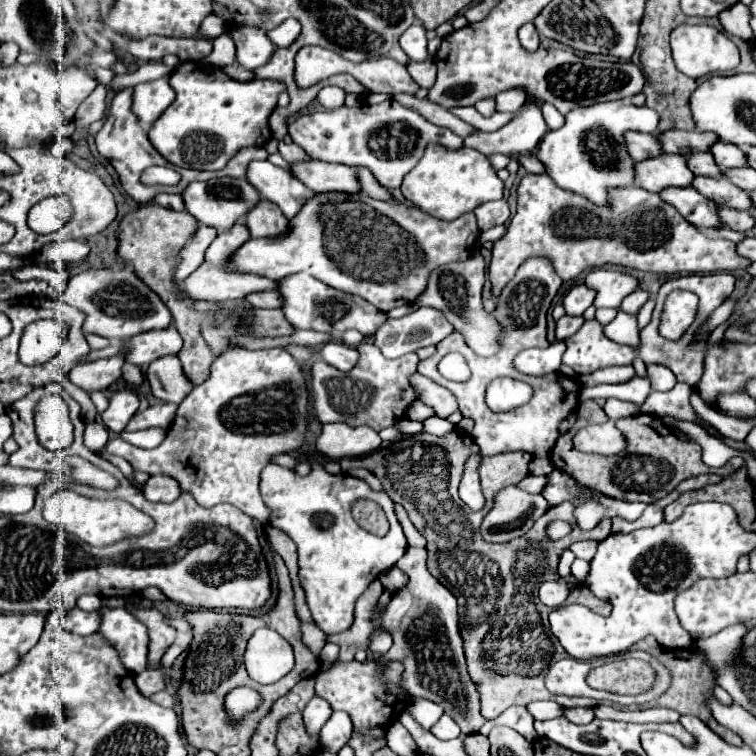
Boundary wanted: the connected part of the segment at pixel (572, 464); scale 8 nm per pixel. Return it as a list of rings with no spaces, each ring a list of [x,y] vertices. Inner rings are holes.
[[[585,401],[579,405],[579,421],[567,435],[559,436],[551,452],[551,461],[557,469],[563,469],[573,479],[579,479],[583,485],[593,485],[601,493],[621,501],[643,501],[651,503],[651,499],[661,499],[669,491],[673,491],[681,481],[689,477],[697,477],[701,473],[717,473],[717,469],[707,467],[701,461],[701,445],[699,443],[683,443],[679,441],[671,427],[665,427],[661,417],[653,415],[635,415],[627,419],[617,419],[615,425],[629,439],[629,449],[623,455],[605,457],[605,455],[587,455],[573,447],[573,435],[583,427],[591,424],[603,424],[607,415],[599,403]],[[647,491],[647,493],[645,493]]]

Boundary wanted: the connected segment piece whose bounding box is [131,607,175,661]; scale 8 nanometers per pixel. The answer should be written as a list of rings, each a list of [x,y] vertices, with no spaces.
[[[131,607],[131,611],[149,627],[149,661],[159,661],[169,645],[175,641],[175,629],[167,623],[165,615],[157,609],[139,609]]]

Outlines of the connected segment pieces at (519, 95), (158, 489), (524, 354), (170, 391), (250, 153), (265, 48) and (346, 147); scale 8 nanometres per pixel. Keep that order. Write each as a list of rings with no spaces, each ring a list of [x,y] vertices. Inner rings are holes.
[[[509,89],[495,97],[497,111],[509,111],[509,113],[517,113],[525,101],[527,101],[527,95],[523,89]]]
[[[153,475],[145,483],[145,497],[153,503],[173,503],[181,495],[175,479],[165,475]]]
[[[555,341],[545,349],[525,349],[521,351],[513,365],[517,371],[525,375],[549,375],[549,373],[559,373],[561,367],[561,357],[565,353],[565,343]]]
[[[175,355],[153,361],[147,367],[147,379],[157,399],[175,403],[175,405],[179,405],[189,395],[189,391],[195,387],[183,373],[181,361]]]
[[[247,147],[247,149],[241,149],[229,163],[227,167],[223,167],[221,171],[217,171],[217,177],[245,177],[245,171],[247,171],[247,165],[255,159],[267,159],[267,151],[263,147]]]
[[[259,27],[229,29],[227,35],[235,41],[235,47],[237,47],[235,61],[243,65],[245,69],[255,69],[255,67],[265,65],[271,53],[275,51],[275,45]]]
[[[393,97],[373,107],[341,107],[337,111],[317,111],[311,115],[301,115],[289,121],[289,135],[313,159],[343,163],[349,167],[367,167],[387,189],[401,187],[405,173],[409,173],[419,163],[427,143],[439,143],[447,149],[459,149],[463,145],[463,139],[451,129],[433,125],[417,111],[397,103]]]

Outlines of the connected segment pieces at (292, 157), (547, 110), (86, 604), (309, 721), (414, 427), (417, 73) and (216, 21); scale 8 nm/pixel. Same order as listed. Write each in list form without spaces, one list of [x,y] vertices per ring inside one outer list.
[[[279,143],[279,153],[283,155],[283,159],[285,161],[289,161],[289,163],[297,163],[303,161],[311,161],[311,157],[309,155],[305,155],[305,151],[301,151],[301,147],[297,147],[295,143],[291,143],[291,145],[287,145],[287,143]]]
[[[549,103],[543,105],[543,117],[545,117],[549,129],[559,129],[559,127],[563,127],[563,119],[565,119],[565,117],[563,117],[553,105],[549,105]]]
[[[81,595],[81,599],[77,599],[77,607],[83,611],[97,611],[101,607],[101,599],[97,595]]]
[[[315,695],[315,697],[307,703],[307,707],[305,707],[305,711],[303,711],[303,721],[305,721],[305,731],[307,731],[307,735],[311,735],[311,737],[319,735],[321,727],[323,727],[325,721],[329,719],[329,715],[331,715],[329,703],[325,703],[325,699],[321,699],[321,697]]]
[[[409,419],[397,421],[397,427],[399,427],[403,433],[407,433],[407,435],[415,435],[415,433],[421,433],[421,431],[423,431],[423,423],[419,423],[419,421],[409,421]]]
[[[421,61],[421,63],[409,63],[407,65],[409,75],[425,89],[433,87],[435,75],[437,75],[437,65],[433,61]]]
[[[211,13],[211,15],[207,15],[207,19],[201,23],[201,33],[205,35],[205,37],[219,37],[221,33],[225,33],[227,31],[227,23],[221,19],[221,17],[217,17],[215,13]]]

